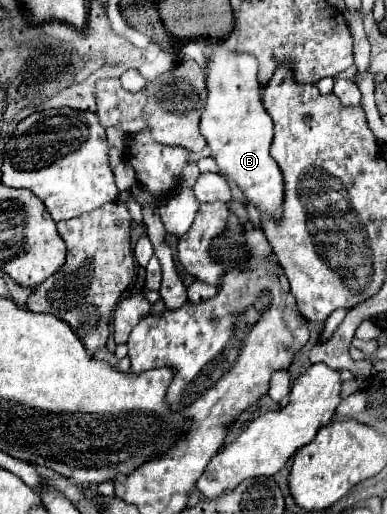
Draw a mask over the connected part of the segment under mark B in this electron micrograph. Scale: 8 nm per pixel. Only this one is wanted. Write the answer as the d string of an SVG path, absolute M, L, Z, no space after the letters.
M222 42L212 44L206 70L208 100L200 118L200 132L212 150L220 176L232 180L242 190L246 202L258 212L280 222L284 210L284 178L280 166L270 156L272 118L266 114L260 100L256 72L258 62L248 54L236 54L224 48Z

